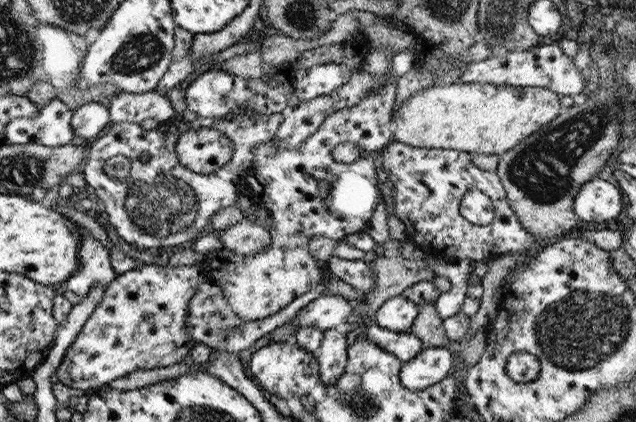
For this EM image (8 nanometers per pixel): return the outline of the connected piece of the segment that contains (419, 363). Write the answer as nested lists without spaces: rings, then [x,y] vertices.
[[[427,347],[409,361],[402,362],[399,379],[409,391],[421,391],[445,381],[454,365],[455,360],[447,347]]]

